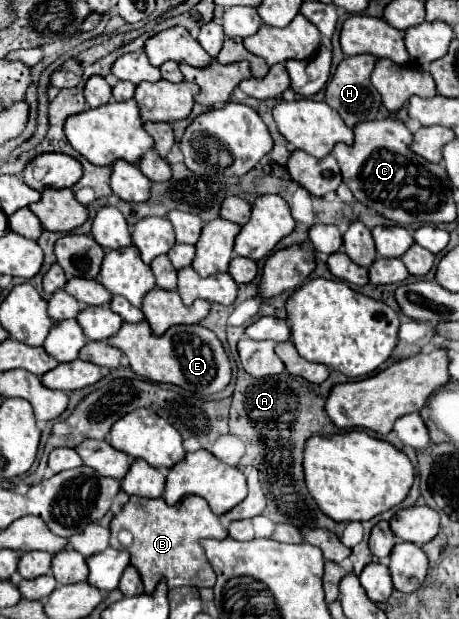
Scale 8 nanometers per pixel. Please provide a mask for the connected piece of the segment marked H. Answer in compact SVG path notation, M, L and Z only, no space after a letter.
M370 54L348 56L338 64L332 80L326 86L326 96L324 96L326 104L330 108L334 108L342 116L346 126L350 126L350 128L354 124L362 122L362 120L374 120L376 114L378 114L378 108L382 104L382 98L380 98L378 90L372 86L372 80L370 80L374 64L376 64L376 58L370 56Z

